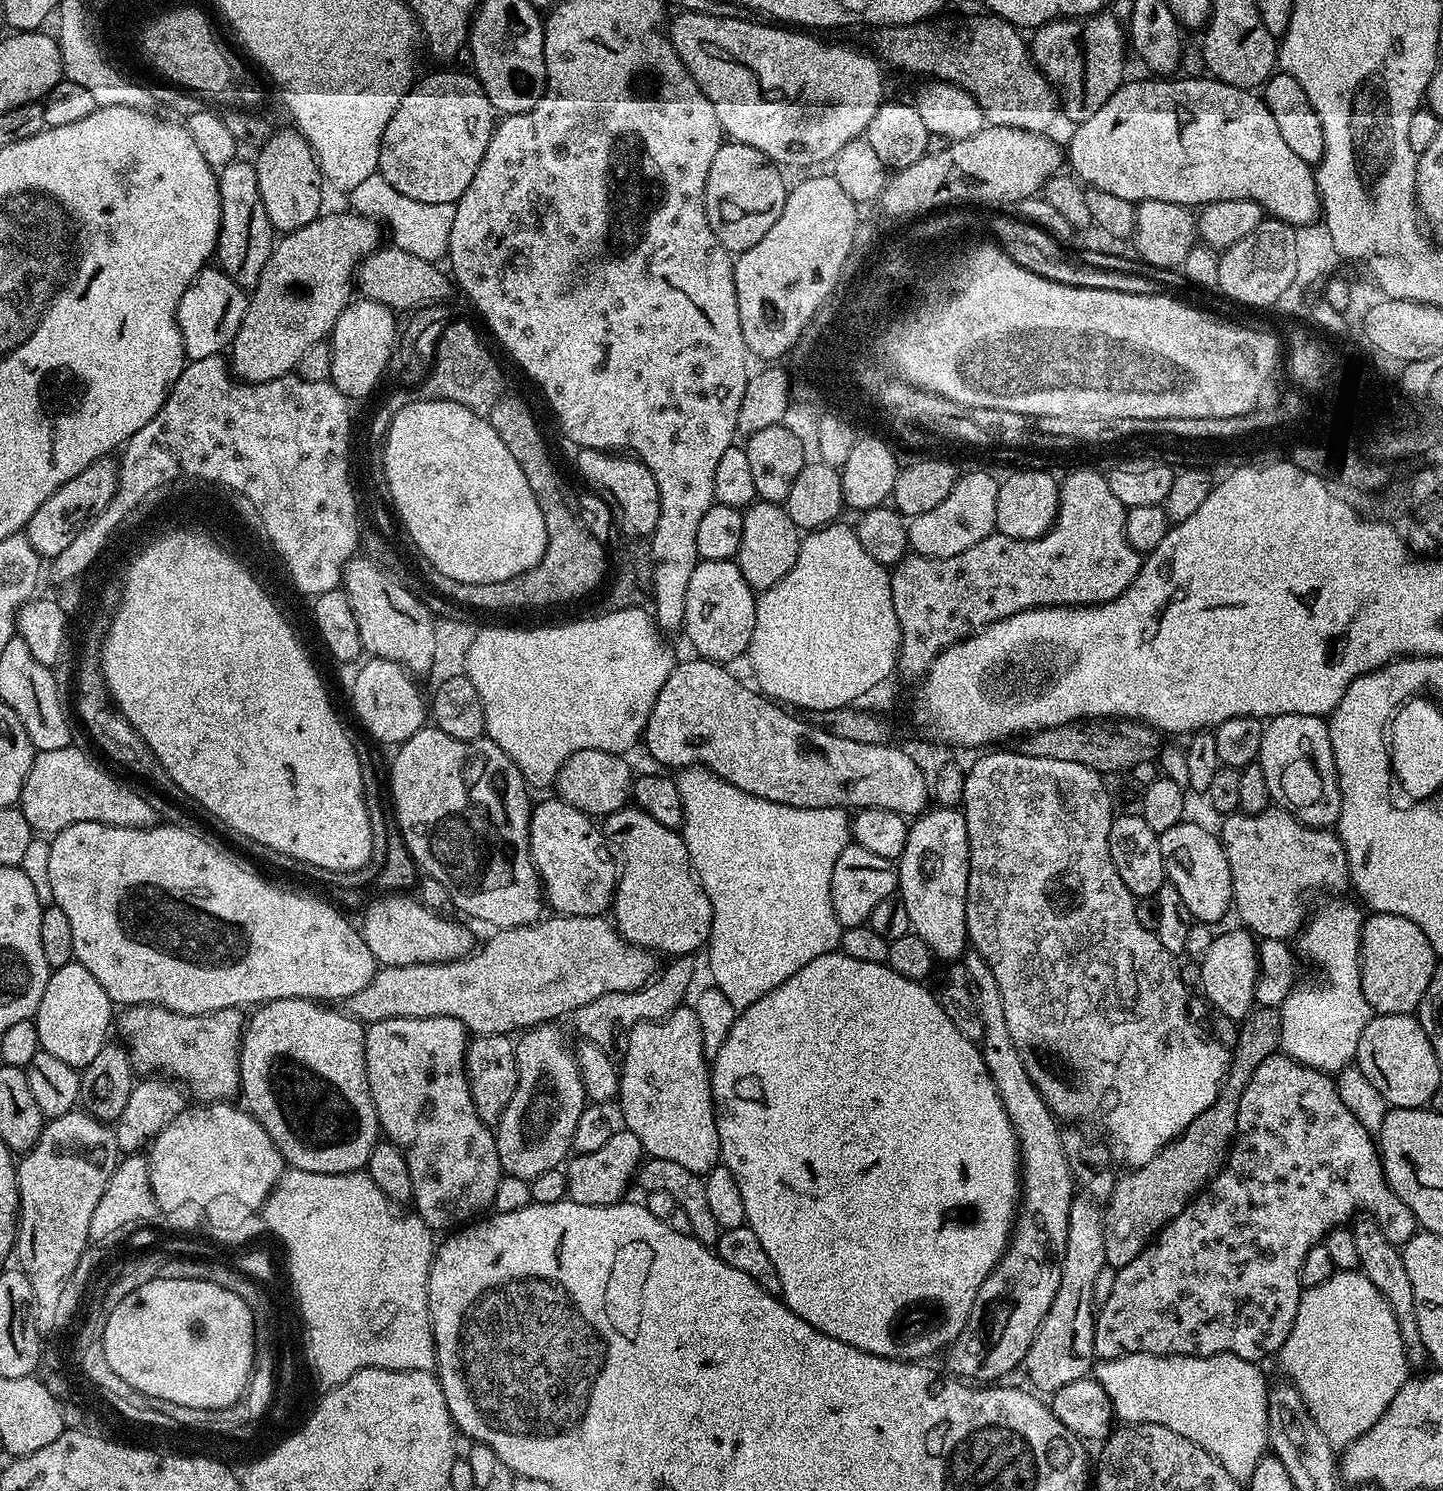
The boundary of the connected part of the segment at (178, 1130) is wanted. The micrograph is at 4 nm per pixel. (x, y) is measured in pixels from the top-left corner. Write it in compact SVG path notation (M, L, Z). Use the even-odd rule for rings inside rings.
M200 1102L195 1105L197 1108L185 1107L184 1111L178 1114L178 1118L174 1118L174 1122L170 1122L170 1126L162 1129L155 1140L152 1141L146 1155L148 1157L148 1169L150 1170L150 1186L156 1199L157 1209L172 1208L182 1200L188 1199L188 1197L212 1197L213 1194L219 1193L231 1193L240 1196L240 1200L248 1200L248 1204L256 1204L256 1200L260 1200L260 1196L267 1199L268 1195L271 1194L272 1191L268 1188L268 1184L276 1187L281 1178L277 1176L276 1172L283 1176L286 1171L284 1156L277 1150L276 1143L270 1138L270 1134L252 1117L252 1113L243 1107L240 1107L241 1109L235 1108L234 1105L235 1103L232 1102Z

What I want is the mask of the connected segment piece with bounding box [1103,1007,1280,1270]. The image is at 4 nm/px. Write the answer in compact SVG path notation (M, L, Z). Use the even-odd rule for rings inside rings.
M1257 1007L1244 1017L1239 1028L1236 1045L1230 1048L1228 1075L1218 1090L1218 1098L1214 1098L1212 1105L1186 1126L1181 1136L1150 1158L1150 1162L1125 1171L1125 1176L1123 1173L1117 1179L1103 1213L1104 1261L1111 1268L1119 1270L1129 1265L1156 1233L1161 1232L1175 1216L1182 1214L1193 1196L1220 1171L1236 1139L1242 1090L1246 1090L1254 1070L1258 1070L1266 1058L1277 1055L1280 1048L1280 1013L1275 1008Z

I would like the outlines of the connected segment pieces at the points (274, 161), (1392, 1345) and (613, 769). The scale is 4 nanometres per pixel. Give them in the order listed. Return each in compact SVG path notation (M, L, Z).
M288 126L281 127L263 141L255 156L258 190L262 194L262 202L273 229L283 234L314 222L322 212L320 203L326 193L326 181L320 174L315 152L299 131Z
M1338 1270L1333 1276L1326 1278L1326 1282L1322 1282L1322 1286L1305 1288L1301 1291L1298 1314L1294 1318L1286 1342L1280 1347L1279 1360L1281 1366L1284 1367L1285 1374L1289 1376L1285 1377L1300 1391L1300 1397L1306 1402L1314 1422L1318 1422L1318 1430L1322 1430L1322 1434L1326 1434L1326 1438L1337 1450L1347 1448L1359 1436L1366 1434L1366 1430L1370 1430L1370 1426L1374 1426L1374 1422L1378 1422L1378 1418L1382 1418L1386 1406L1390 1406L1390 1402L1394 1402L1394 1394L1398 1394L1401 1386L1410 1379L1410 1365L1403 1346L1402 1335L1399 1334L1398 1321L1394 1316L1394 1311L1392 1311L1386 1298L1379 1293L1377 1286L1374 1286L1370 1278L1364 1276L1364 1273L1360 1270Z
M578 750L558 770L555 795L582 810L587 816L603 818L629 803L634 792L634 771L623 755L606 750Z

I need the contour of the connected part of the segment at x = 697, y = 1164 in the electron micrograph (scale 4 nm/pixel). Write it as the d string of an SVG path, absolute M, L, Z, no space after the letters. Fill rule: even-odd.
M676 1007L660 1020L642 1021L629 1029L622 1048L624 1064L622 1060L618 1105L623 1127L634 1133L649 1157L666 1158L691 1172L707 1174L721 1163L716 1108L712 1105L712 1078L702 1046L702 1026L698 1026L695 1007L686 1007Z

